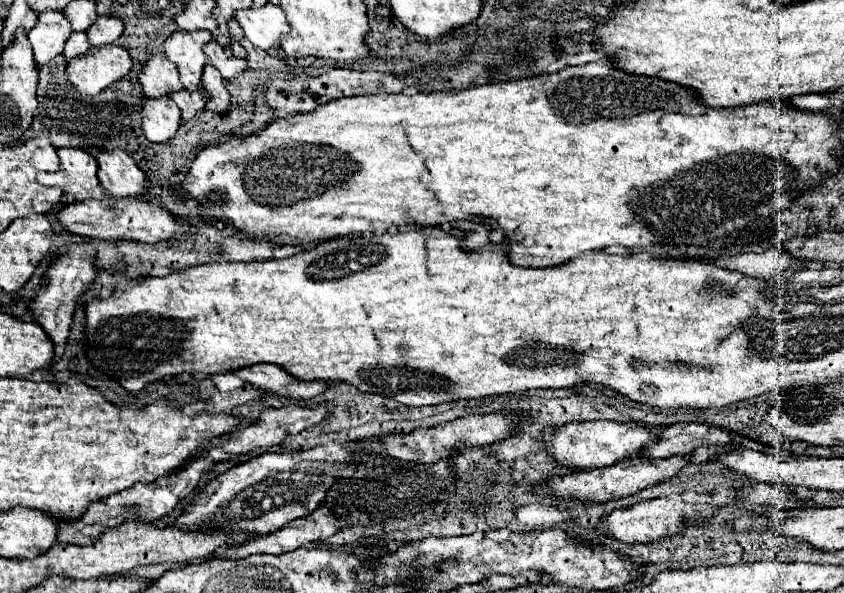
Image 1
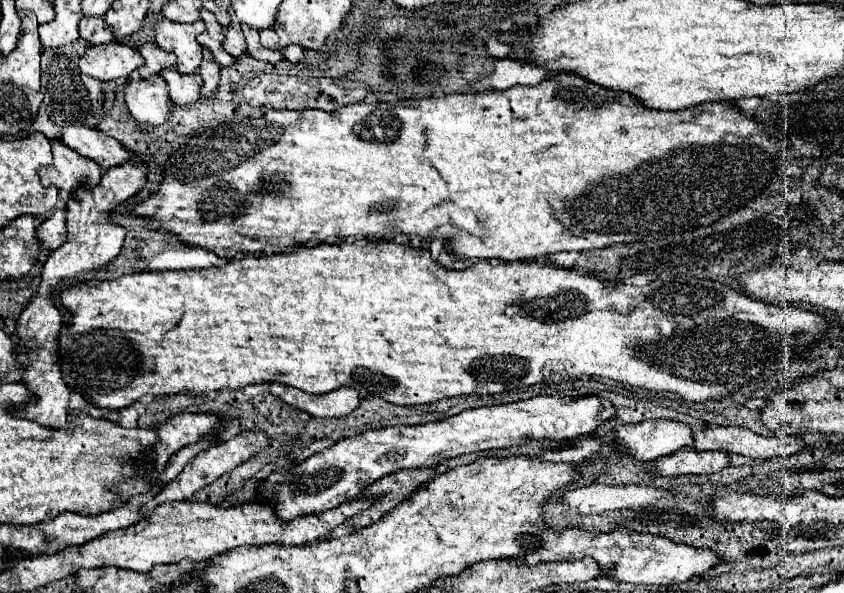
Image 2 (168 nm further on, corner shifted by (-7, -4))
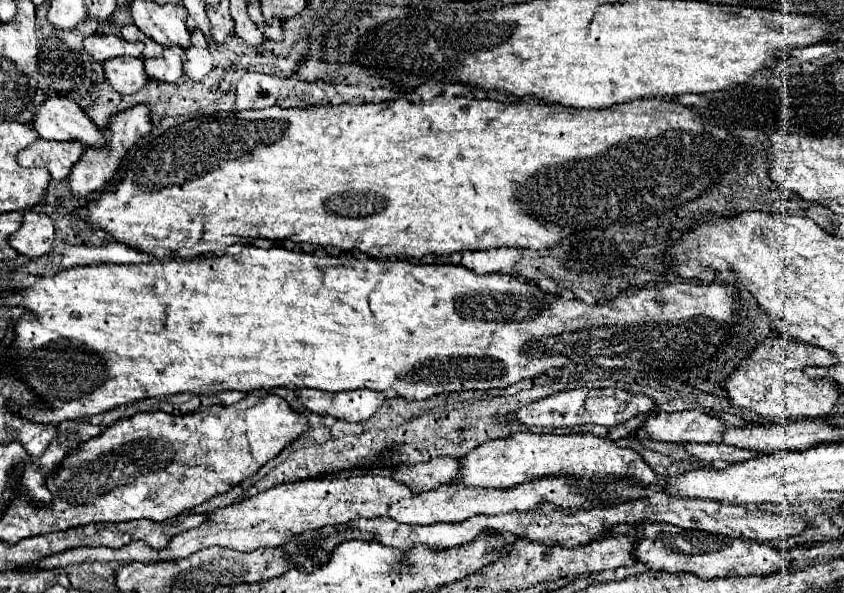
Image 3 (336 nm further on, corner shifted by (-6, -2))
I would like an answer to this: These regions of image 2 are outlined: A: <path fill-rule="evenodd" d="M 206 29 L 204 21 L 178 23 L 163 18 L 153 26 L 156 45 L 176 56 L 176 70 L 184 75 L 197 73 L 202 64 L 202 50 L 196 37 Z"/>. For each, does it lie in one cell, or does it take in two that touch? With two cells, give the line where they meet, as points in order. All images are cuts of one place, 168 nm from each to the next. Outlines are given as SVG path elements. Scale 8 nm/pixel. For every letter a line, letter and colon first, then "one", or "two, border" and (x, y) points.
A: one

